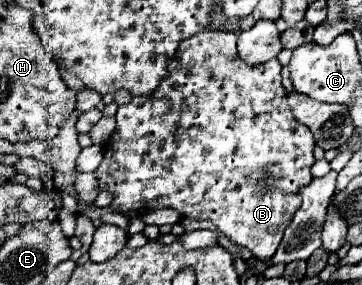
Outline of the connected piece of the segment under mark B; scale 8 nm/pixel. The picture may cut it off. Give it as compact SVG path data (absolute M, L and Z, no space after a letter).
M204 30L196 36L180 42L180 48L170 58L168 66L174 66L174 70L170 70L170 74L164 80L160 80L160 88L156 88L156 92L152 96L134 98L136 102L130 102L130 104L124 104L124 106L118 108L118 112L116 112L116 132L114 132L112 140L108 142L108 146L104 150L102 164L96 170L96 178L98 178L98 182L102 182L98 186L98 190L100 192L106 190L114 196L112 204L110 204L110 210L114 210L114 212L128 214L130 210L138 212L138 210L154 210L154 208L166 208L168 206L168 208L174 208L184 218L210 220L226 238L230 238L238 246L246 246L256 258L270 260L274 256L282 236L284 236L286 226L290 224L296 208L300 206L298 188L312 180L310 166L314 164L314 154L312 154L314 138L312 138L312 132L304 124L296 122L296 118L292 116L292 110L288 108L286 90L280 82L282 80L280 78L280 62L276 58L272 58L266 64L248 66L236 52L236 38L234 36L228 36L226 32Z

